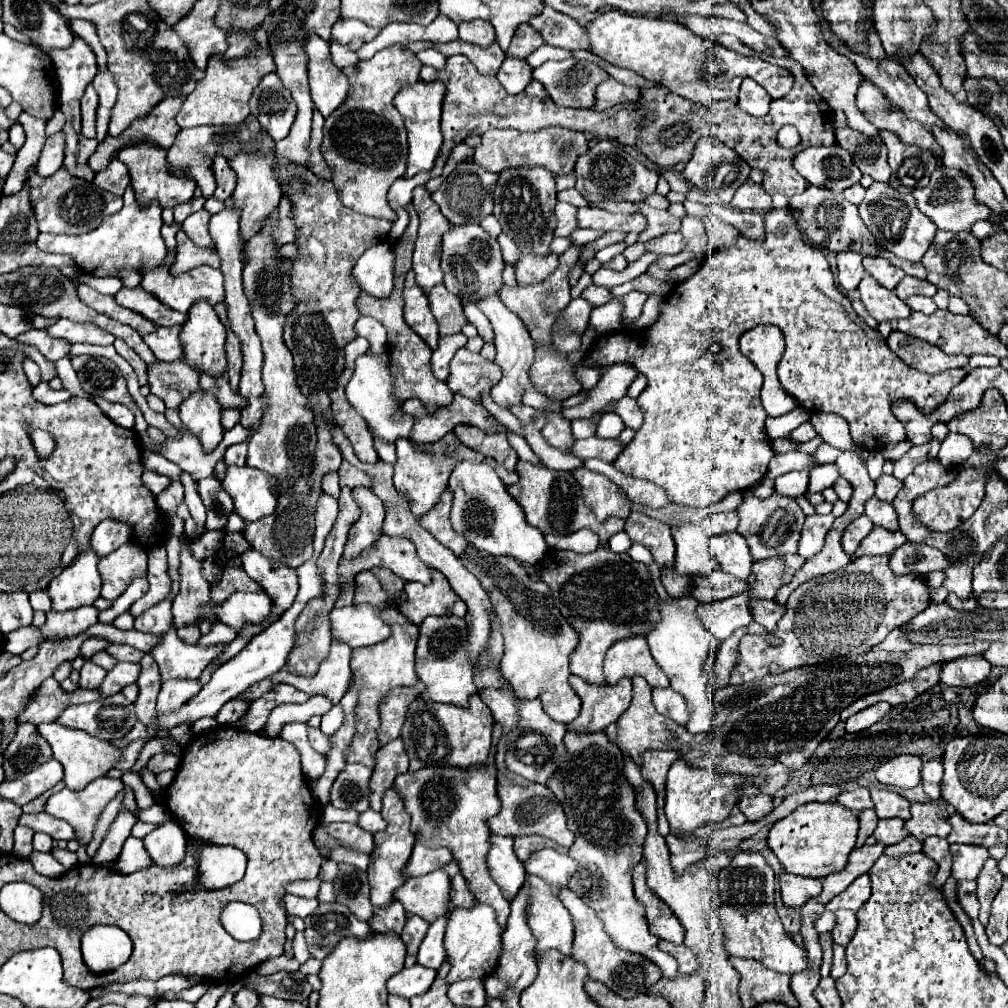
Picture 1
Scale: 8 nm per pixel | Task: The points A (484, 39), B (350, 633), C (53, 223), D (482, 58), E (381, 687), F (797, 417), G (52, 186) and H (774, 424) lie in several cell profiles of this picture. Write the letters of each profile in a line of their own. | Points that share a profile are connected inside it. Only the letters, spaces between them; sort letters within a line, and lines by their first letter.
A
B
C G
D
E
F H

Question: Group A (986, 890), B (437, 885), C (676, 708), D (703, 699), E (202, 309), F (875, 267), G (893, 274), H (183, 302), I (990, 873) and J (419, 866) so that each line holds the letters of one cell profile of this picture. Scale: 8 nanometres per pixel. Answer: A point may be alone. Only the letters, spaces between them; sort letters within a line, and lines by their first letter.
A I
B
C
D
E
F G
H
J

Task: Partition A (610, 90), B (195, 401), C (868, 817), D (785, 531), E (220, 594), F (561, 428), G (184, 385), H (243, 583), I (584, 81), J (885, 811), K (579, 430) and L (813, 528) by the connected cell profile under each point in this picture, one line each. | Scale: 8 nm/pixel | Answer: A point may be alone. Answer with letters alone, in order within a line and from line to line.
A
B
C
D
E H
F
G
I
J
K
L

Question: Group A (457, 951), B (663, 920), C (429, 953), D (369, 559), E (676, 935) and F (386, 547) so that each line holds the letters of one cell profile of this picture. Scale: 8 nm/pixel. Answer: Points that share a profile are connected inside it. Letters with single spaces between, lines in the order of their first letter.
A
B E
C
D F

